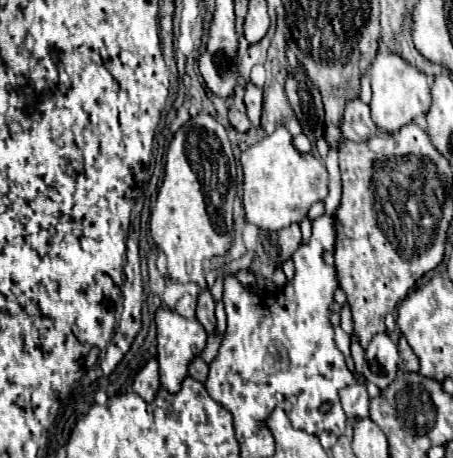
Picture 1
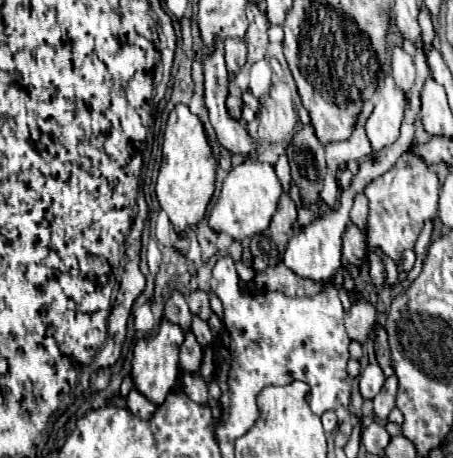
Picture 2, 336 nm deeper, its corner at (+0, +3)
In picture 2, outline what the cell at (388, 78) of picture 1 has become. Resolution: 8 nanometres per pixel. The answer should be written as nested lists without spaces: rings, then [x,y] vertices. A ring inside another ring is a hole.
[[[385,76],[375,96],[375,110],[365,124],[367,138],[375,152],[391,146],[399,138],[403,112],[405,112],[403,92],[397,88],[391,76]]]

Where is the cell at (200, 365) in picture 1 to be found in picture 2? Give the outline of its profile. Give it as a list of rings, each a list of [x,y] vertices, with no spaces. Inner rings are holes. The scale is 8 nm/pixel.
[[[187,330],[185,340],[181,344],[181,350],[179,350],[181,368],[191,372],[191,374],[195,374],[199,370],[199,366],[201,366],[201,358],[203,358],[203,348],[195,340],[195,334],[191,330]]]

